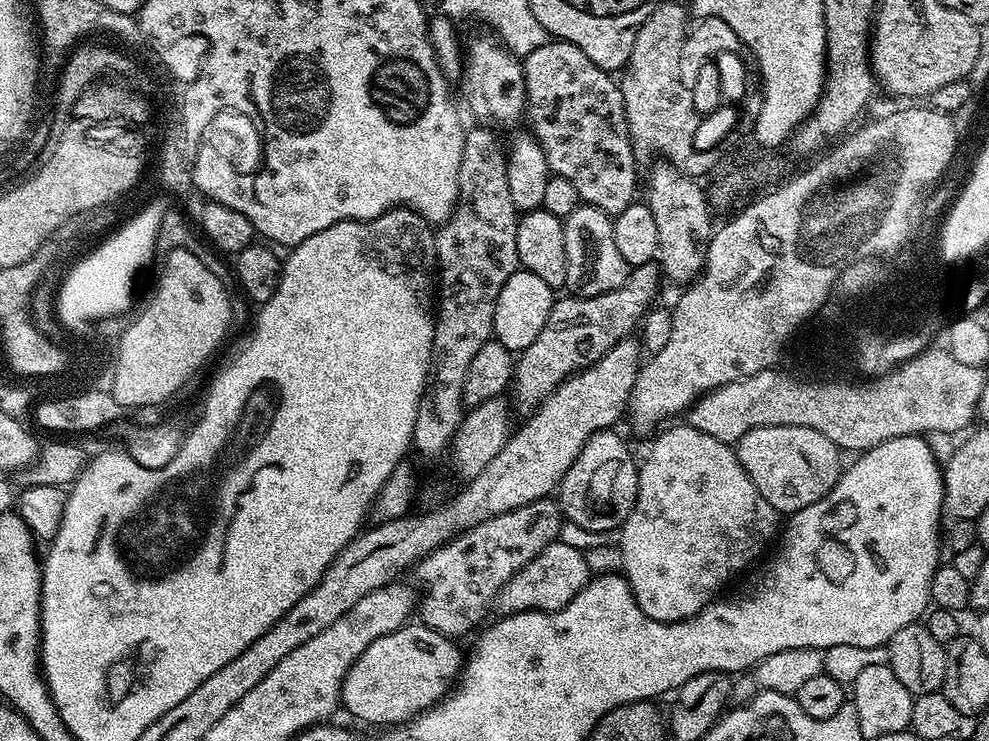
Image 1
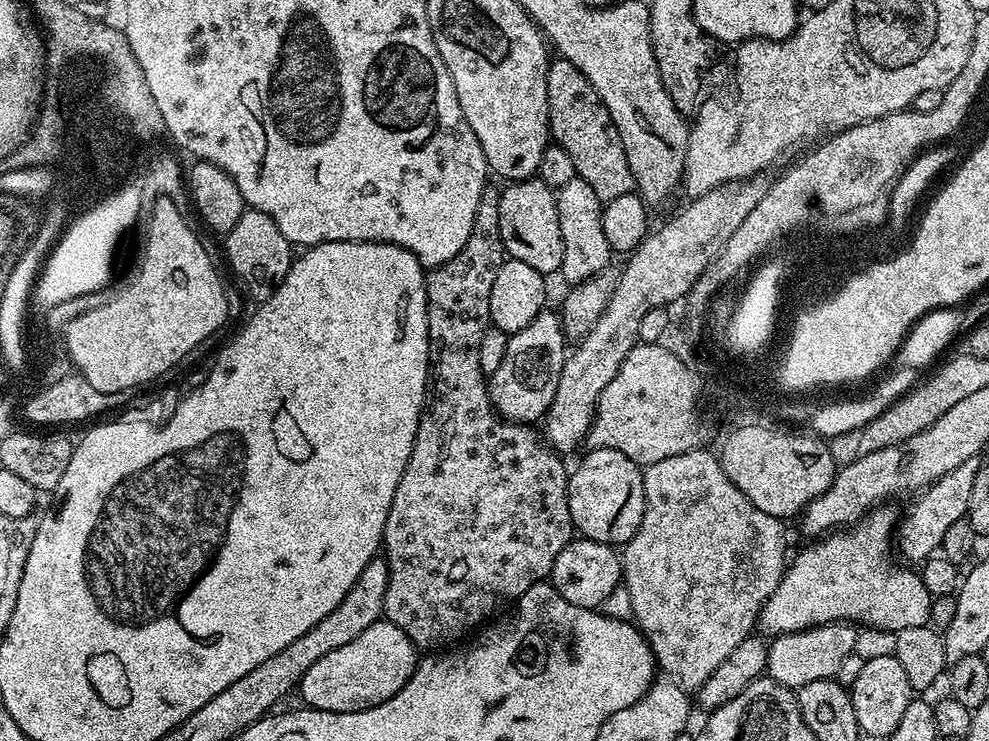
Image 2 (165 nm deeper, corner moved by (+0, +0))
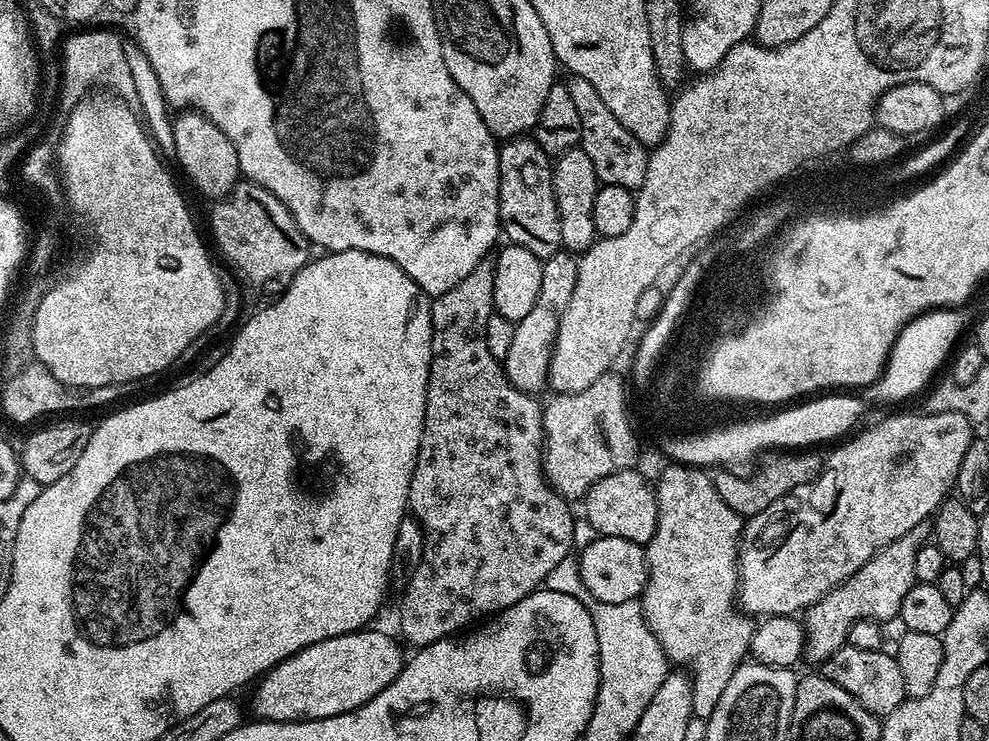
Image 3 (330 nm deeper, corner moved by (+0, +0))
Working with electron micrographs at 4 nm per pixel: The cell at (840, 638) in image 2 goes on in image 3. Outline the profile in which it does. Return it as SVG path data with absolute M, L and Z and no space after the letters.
M925 522L914 526L902 538L890 542L890 546L880 548L878 554L862 566L850 578L846 578L837 586L832 588L818 602L814 602L803 613L802 623L804 625L804 654L803 659L809 660L816 666L823 665L834 650L848 643L850 626L859 620L889 620L900 615L900 607L911 590L913 584L917 583L914 574L914 557L923 544L929 543L932 535L931 523Z

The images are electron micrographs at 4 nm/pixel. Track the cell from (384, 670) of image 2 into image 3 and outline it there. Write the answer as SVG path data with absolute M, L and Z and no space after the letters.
M361 630L358 632L351 632L350 634L335 636L334 638L326 638L322 642L314 642L314 646L306 646L298 654L286 658L280 664L275 664L269 672L264 673L264 675L260 677L258 683L251 689L251 692L253 691L253 717L255 717L256 720L282 720L285 722L291 722L294 720L321 720L322 718L330 718L331 716L337 716L338 714L346 714L350 710L354 710L358 706L370 702L370 698L382 694L382 690L386 690L386 686L390 686L390 682L394 682L394 678L398 678L398 674L404 669L406 656L405 653L400 653L399 646L396 645L386 633L372 631L373 630Z

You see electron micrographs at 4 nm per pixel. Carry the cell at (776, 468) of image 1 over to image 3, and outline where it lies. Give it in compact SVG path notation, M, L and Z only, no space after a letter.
M780 450L769 455L768 461L753 476L739 476L736 470L720 470L712 476L718 495L730 510L742 517L750 517L766 510L770 502L778 502L787 492L803 484L811 484L820 474L821 457L816 457L812 450Z

